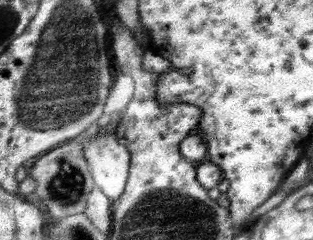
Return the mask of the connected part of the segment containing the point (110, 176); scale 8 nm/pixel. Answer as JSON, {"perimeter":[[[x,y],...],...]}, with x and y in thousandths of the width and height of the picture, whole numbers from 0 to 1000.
{"perimeter":[[[310,538],[307,571],[281,571],[268,629],[272,667],[300,725],[300,763],[358,850],[390,813],[412,725],[415,633],[374,592],[351,550]]]}

